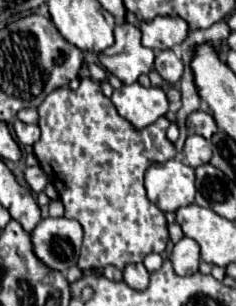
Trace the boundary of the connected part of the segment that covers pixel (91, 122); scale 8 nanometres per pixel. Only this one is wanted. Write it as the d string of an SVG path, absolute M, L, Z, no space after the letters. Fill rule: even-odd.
M83 78L77 90L71 88L53 90L53 94L49 94L45 102L41 102L37 112L39 112L37 124L41 128L41 138L33 144L33 152L39 160L39 166L47 174L49 182L59 192L59 200L65 206L65 216L79 220L85 230L77 266L81 270L89 270L113 264L123 270L123 266L129 262L143 262L143 258L149 252L163 252L169 242L167 220L165 214L157 210L153 202L147 200L143 174L153 162L165 162L177 154L173 142L169 142L165 136L169 120L161 116L157 122L141 130L133 128L133 124L129 124L125 118L117 114L113 102L103 94L101 84L91 78Z

